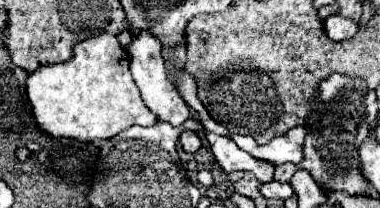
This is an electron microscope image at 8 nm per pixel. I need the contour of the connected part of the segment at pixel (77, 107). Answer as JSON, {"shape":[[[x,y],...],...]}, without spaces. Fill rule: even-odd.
{"shape":[[[113,34],[87,38],[75,46],[71,60],[31,72],[25,82],[25,92],[35,124],[53,138],[73,138],[81,142],[107,140],[135,124],[153,126],[157,122],[143,104],[141,92],[129,74],[129,56]]]}

